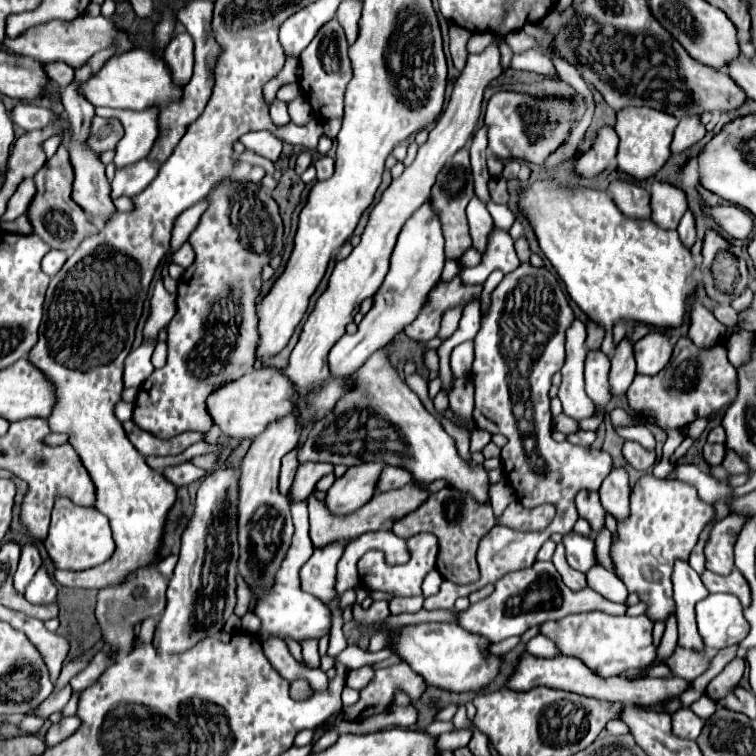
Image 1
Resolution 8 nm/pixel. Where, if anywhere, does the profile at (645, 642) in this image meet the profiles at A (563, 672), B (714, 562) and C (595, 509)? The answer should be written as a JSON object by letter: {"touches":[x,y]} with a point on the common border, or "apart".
{"A":{"touches":[590,668]},"B":"apart","C":"apart"}

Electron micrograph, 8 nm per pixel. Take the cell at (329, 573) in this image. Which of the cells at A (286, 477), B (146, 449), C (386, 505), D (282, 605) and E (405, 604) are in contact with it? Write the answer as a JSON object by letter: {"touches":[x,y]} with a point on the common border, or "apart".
{"A":"apart","B":"apart","C":{"touches":[329,542]},"D":{"touches":[299,570]},"E":"apart"}

